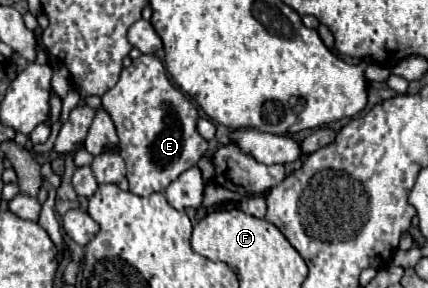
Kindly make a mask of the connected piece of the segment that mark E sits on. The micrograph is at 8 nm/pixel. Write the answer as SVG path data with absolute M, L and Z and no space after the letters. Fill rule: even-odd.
M142 54L140 58L132 60L132 64L122 70L116 86L102 96L102 106L110 114L116 134L120 138L120 156L126 162L126 170L128 170L126 178L130 182L130 192L138 196L164 192L168 184L174 182L182 172L196 166L196 162L208 150L208 142L196 132L198 110L194 108L190 98L186 98L182 90L168 80L162 62L154 54Z

